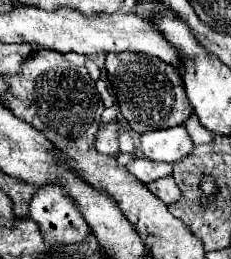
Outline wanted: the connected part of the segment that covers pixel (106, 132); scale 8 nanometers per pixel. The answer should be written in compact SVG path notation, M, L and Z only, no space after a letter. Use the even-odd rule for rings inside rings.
M111 122L111 124L105 124L103 128L99 128L99 132L95 134L95 150L101 152L101 154L107 154L107 156L115 156L115 150L117 150L117 156L119 156L119 122Z

